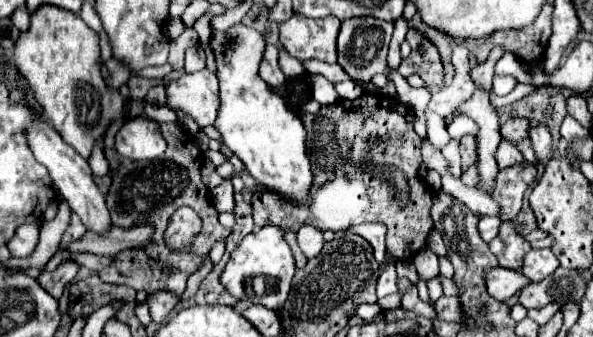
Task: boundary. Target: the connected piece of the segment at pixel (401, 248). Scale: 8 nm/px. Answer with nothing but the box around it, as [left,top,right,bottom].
[252,94,432,260]

